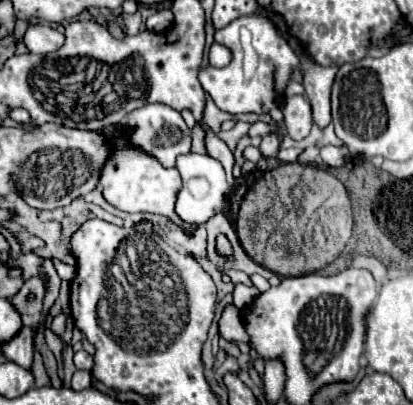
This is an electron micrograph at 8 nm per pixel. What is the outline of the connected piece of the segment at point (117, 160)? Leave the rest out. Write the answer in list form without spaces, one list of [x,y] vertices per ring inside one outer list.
[[[114,140],[114,152],[104,164],[98,188],[100,186],[102,186],[104,198],[112,206],[116,206],[124,212],[154,212],[154,214],[162,214],[162,216],[170,218],[172,222],[184,226],[186,230],[192,228],[192,224],[182,222],[174,212],[176,192],[182,186],[178,170],[176,168],[164,168],[156,158],[144,154],[142,150],[134,148],[132,144],[126,144],[124,140]]]

